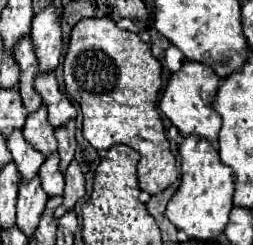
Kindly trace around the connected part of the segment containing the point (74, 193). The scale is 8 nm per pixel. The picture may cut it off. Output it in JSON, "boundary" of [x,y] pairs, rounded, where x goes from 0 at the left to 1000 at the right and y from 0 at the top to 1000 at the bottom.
{"boundary":[[[300,657],[269,682],[269,698],[253,706],[253,722],[261,722],[253,829],[213,861],[221,894],[237,894],[261,861],[292,853],[300,829],[316,820],[316,804],[332,804],[332,788],[340,788],[340,771],[332,771],[332,714],[324,714],[324,698],[316,698],[316,682],[308,682]]]}

